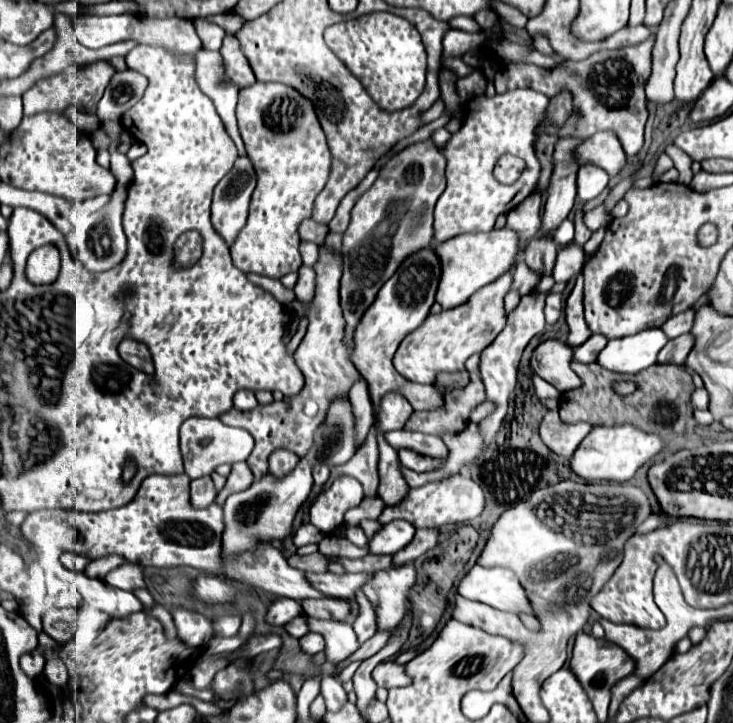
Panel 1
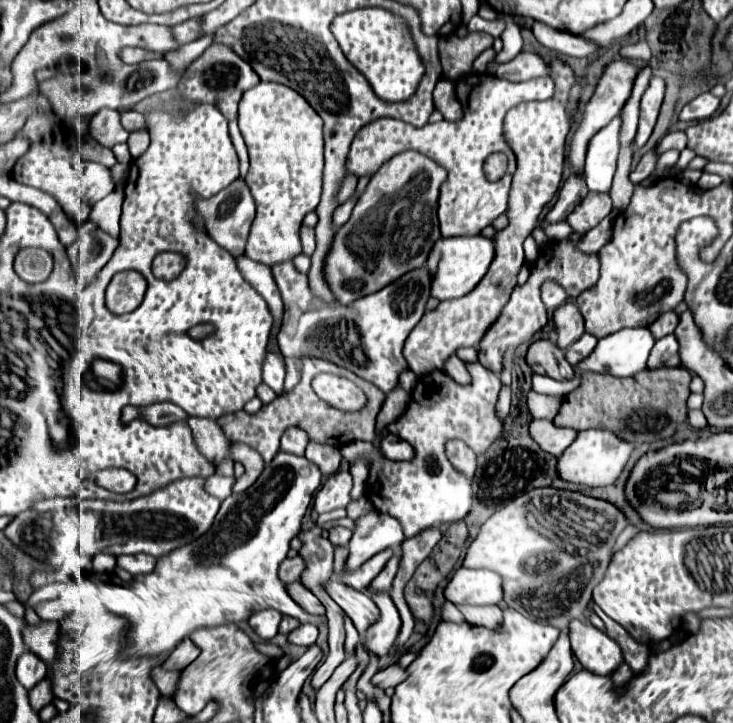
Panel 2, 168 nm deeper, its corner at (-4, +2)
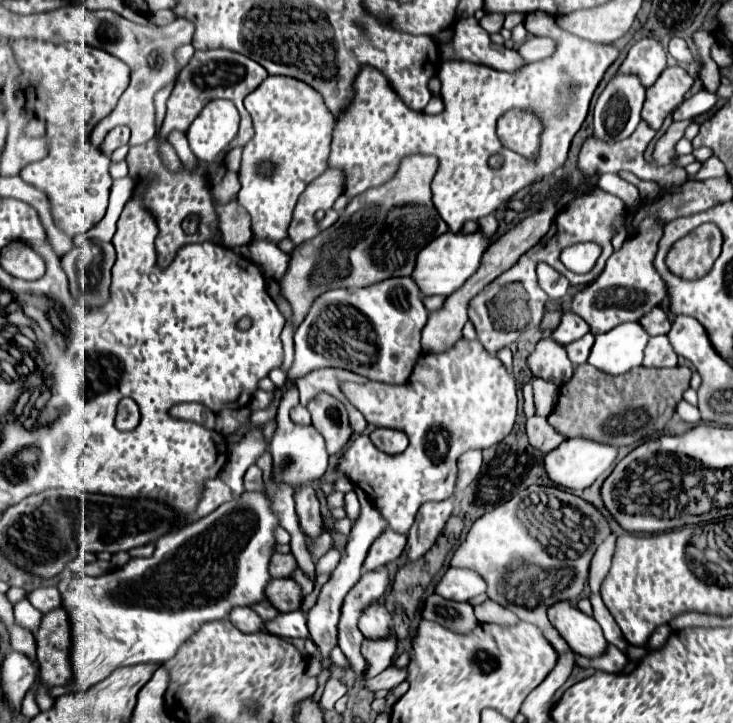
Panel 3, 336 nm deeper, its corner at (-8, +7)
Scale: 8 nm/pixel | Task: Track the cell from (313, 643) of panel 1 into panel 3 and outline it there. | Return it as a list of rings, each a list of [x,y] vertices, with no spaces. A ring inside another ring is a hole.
[[[297,610],[297,612],[287,612],[279,614],[275,620],[265,622],[265,630],[281,636],[281,638],[307,638],[307,614]]]

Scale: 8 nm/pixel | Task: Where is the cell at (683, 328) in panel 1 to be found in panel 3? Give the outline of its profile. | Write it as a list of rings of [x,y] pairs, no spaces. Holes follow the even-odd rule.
[[[653,308],[647,316],[643,316],[643,320],[639,320],[641,326],[647,330],[649,336],[659,336],[659,334],[667,334],[671,328],[671,322],[667,318],[667,314],[661,308]]]

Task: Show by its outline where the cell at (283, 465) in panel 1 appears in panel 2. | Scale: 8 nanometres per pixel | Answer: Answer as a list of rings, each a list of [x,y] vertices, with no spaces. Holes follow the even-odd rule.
[[[289,427],[283,433],[283,437],[281,437],[281,451],[295,453],[295,455],[303,455],[307,443],[309,443],[309,437],[307,437],[307,433],[303,429]]]

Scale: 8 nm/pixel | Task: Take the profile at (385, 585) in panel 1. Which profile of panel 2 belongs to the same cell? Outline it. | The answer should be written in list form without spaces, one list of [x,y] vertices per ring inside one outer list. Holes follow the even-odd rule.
[[[379,593],[379,595],[371,595],[375,605],[379,607],[381,615],[377,619],[375,625],[371,625],[365,633],[365,647],[381,657],[387,657],[387,653],[391,651],[397,635],[399,635],[399,627],[401,627],[401,619],[399,613],[389,597],[389,593]]]

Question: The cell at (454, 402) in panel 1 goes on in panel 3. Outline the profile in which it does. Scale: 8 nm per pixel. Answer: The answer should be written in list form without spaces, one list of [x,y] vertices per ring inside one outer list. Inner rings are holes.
[[[459,340],[455,348],[443,354],[421,354],[403,386],[341,382],[339,388],[369,424],[397,428],[409,438],[405,454],[389,456],[375,448],[369,436],[357,436],[349,442],[337,466],[379,508],[389,528],[399,534],[409,532],[419,506],[455,494],[457,458],[471,448],[489,448],[501,442],[517,416],[513,376],[477,340]]]

